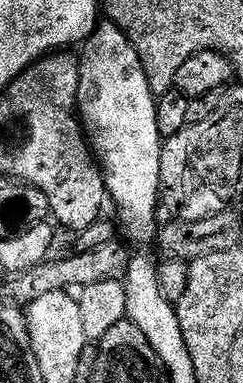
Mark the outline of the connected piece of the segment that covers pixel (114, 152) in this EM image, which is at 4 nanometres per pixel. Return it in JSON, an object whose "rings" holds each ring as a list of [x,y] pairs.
{"rings":[[[100,21],[82,50],[77,113],[90,149],[105,175],[110,201],[115,201],[119,209],[117,222],[122,237],[128,243],[154,243],[155,209],[161,206],[159,173],[163,155],[155,111],[157,96],[149,88],[145,68],[133,44],[112,22]]]}

